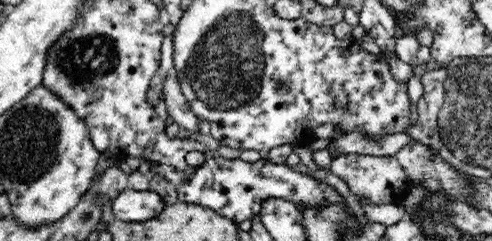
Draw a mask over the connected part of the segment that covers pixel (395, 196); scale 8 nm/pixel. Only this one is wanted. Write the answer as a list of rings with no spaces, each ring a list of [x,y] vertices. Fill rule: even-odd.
[[[332,151],[332,159],[327,169],[336,177],[340,177],[348,189],[363,203],[372,205],[401,206],[411,193],[412,182],[406,170],[394,156],[370,156],[361,154],[340,154]]]

